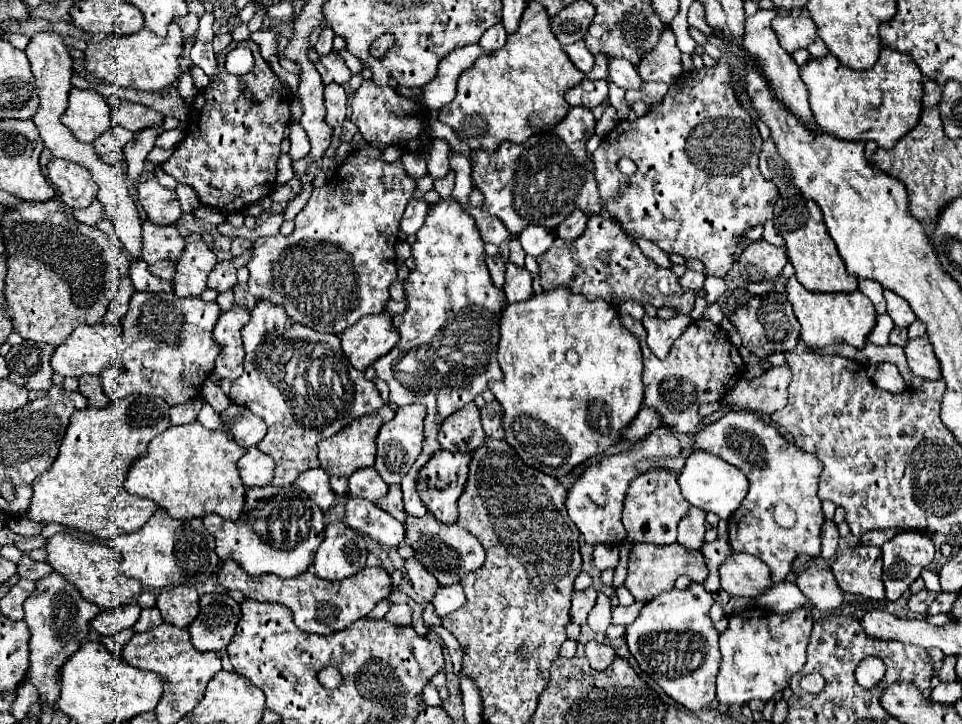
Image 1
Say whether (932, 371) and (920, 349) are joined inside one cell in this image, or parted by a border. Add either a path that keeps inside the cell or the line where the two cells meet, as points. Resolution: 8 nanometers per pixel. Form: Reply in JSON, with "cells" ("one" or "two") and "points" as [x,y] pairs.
{"cells":"one","points":[[924,360]]}

